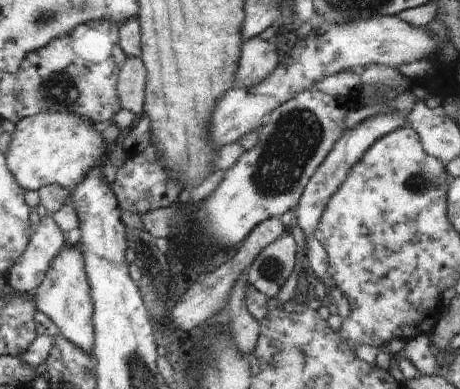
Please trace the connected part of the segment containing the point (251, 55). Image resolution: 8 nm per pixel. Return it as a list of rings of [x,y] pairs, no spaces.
[[[258,35],[244,41],[241,58],[237,61],[236,87],[247,88],[261,82],[276,69],[281,56],[274,40],[264,40]]]

